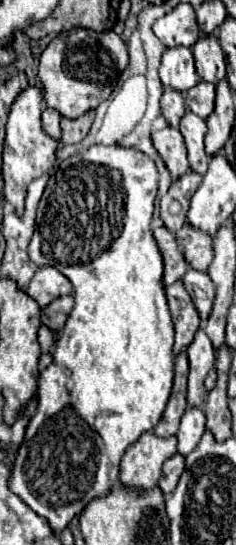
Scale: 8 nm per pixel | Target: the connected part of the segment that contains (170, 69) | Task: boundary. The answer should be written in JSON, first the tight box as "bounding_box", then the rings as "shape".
{"bounding_box":[160,46,200,94],"shape":[[[176,46],[164,52],[162,66],[160,66],[160,80],[164,86],[182,94],[200,82],[190,48]]]}

